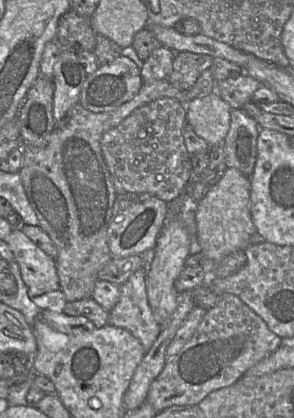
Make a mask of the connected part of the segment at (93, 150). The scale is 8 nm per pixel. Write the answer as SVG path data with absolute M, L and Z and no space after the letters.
M204 70L189 90L175 88L168 79L146 82L143 83L139 92L131 100L109 112L94 113L85 109L80 103L75 104L69 112L67 122L52 131L44 147L21 145L23 163L18 173L28 200L39 220L39 226L57 247L58 255L55 259L57 274L67 302L92 297L95 283L99 280L99 271L112 258L108 245L107 230L117 193L101 150L103 134L118 126L136 109L159 98L175 98L187 104L192 99L207 95L212 91L216 91L216 82L210 70Z

